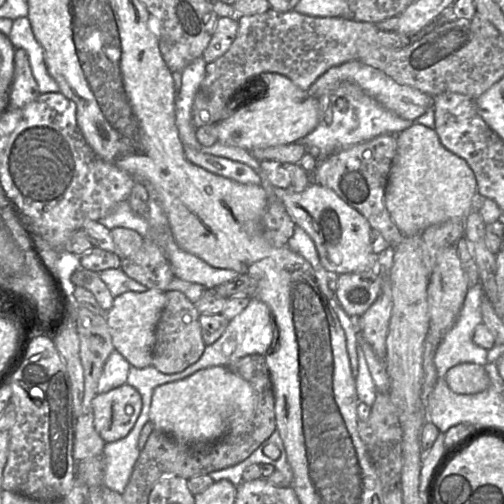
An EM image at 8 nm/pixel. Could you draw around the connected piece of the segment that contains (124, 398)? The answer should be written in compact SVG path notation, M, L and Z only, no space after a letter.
M127 383L105 393L97 393L92 400L95 430L105 443L124 438L133 428L141 406L142 399L139 392Z

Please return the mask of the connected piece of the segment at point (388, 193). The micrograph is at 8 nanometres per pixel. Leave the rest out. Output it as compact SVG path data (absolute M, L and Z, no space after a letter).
M413 123L397 136L397 148L385 188L385 206L401 233L420 235L427 227L466 217L474 208L475 175L466 161L446 149L435 130Z

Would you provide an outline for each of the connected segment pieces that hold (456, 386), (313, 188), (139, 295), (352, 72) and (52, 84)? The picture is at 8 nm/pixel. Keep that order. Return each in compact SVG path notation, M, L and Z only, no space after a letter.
M460 363L445 374L445 381L456 394L474 394L484 391L490 379L484 366L474 363Z
M311 183L299 193L291 188L275 188L275 196L282 200L295 224L312 238L321 264L328 272L339 275L376 268L378 255L371 248L369 222L333 190L319 183Z
M147 289L144 292L125 292L113 299L105 317L114 349L131 367L145 368L152 364L156 325L166 304L165 291Z
M348 61L338 66L331 67L319 76L307 91L311 96L319 99L345 81L355 82L362 90L372 96L382 106L393 111L405 120L415 121L421 114L432 106L433 96L408 85L399 84L383 71L360 61Z
M20 17L13 20L8 38L16 49L21 48L26 51L40 94L59 92L58 84L47 70L44 50L34 36L28 17Z

